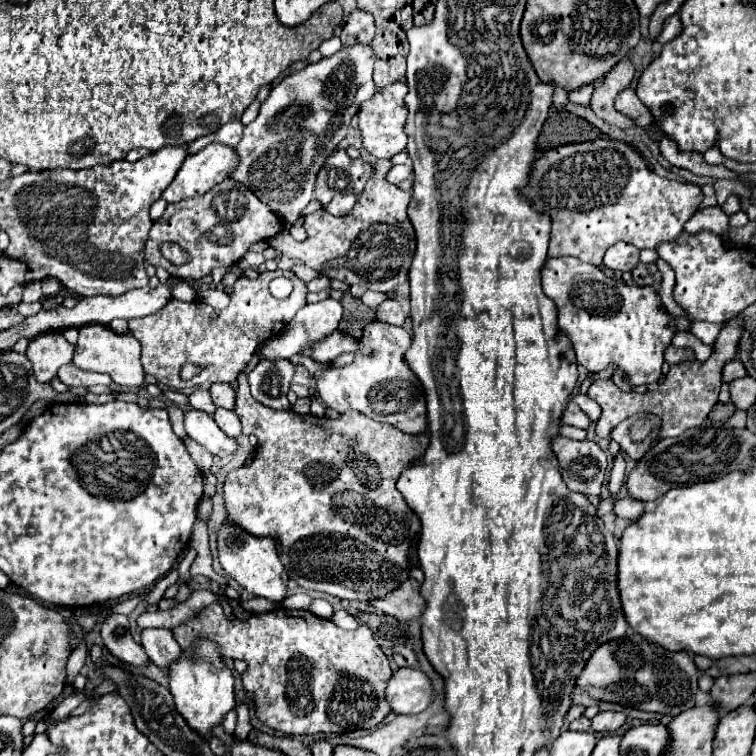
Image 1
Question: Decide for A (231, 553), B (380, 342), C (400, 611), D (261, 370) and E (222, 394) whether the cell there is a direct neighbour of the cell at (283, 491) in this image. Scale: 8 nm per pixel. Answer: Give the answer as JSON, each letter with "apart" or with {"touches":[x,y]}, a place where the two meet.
{"A":{"touches":[256,535]},"B":{"touches":[377,420]},"C":{"touches":[389,593]},"D":{"touches":[259,401]},"E":{"touches":[235,399]}}

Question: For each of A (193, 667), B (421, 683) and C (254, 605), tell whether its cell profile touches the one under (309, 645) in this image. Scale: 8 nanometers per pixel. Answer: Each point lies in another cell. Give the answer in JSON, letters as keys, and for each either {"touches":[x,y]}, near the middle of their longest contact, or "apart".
{"A":{"touches":[207,642]},"B":{"touches":[386,694]},"C":{"touches":[266,611]}}

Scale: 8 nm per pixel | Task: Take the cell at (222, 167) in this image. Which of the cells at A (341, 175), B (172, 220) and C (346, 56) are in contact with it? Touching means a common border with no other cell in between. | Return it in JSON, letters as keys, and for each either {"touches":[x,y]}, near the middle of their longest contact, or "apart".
{"A":"apart","B":{"touches":[202,194]},"C":{"touches":[238,161]}}

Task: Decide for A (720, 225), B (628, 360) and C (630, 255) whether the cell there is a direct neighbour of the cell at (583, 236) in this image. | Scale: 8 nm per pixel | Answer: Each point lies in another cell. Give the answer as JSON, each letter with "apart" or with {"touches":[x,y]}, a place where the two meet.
{"A":{"touches":[690,218]},"B":{"touches":[574,257]},"C":{"touches":[619,241]}}

